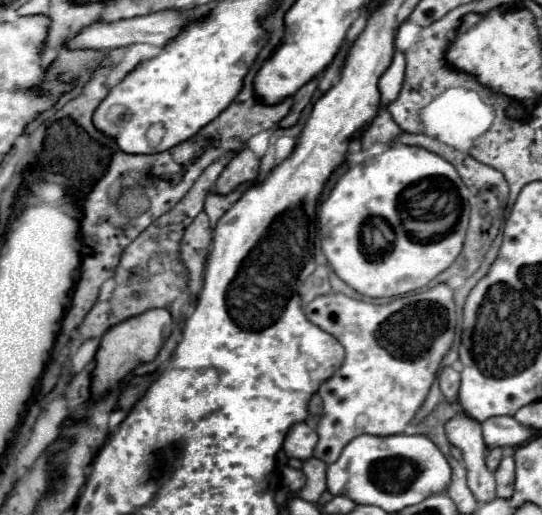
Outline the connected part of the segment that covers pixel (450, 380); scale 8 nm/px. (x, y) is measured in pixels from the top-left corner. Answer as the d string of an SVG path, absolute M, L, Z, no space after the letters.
M451 367L443 369L439 375L439 387L441 387L441 393L445 395L445 401L455 403L457 391L459 391L459 373L455 373Z

